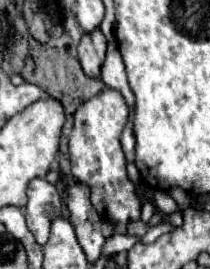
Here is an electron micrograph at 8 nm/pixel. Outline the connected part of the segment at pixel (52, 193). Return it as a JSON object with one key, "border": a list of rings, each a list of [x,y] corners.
{"border":[[[32,179],[28,185],[28,203],[26,203],[26,223],[36,243],[46,245],[50,237],[50,225],[56,217],[60,217],[62,199],[58,189],[46,179]]]}

